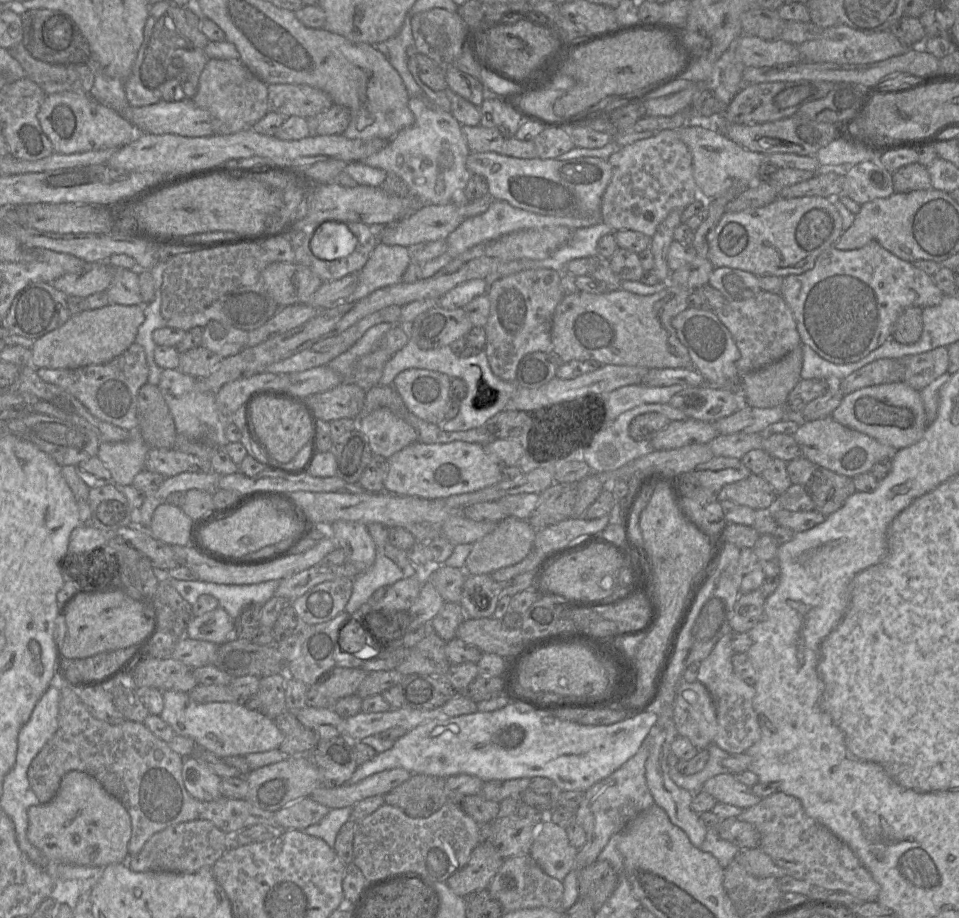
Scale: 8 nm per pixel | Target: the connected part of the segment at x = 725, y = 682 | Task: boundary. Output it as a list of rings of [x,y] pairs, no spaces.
[[[731,631],[721,637],[710,655],[700,663],[697,677],[708,689],[716,708],[718,732],[714,743],[729,754],[739,754],[745,753],[760,739],[761,730],[753,708],[756,690],[754,686],[748,685],[738,677],[733,670],[732,656],[735,653],[732,648],[733,633],[741,632]]]

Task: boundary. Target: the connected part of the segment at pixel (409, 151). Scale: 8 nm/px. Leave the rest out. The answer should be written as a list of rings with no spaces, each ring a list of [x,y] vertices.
[[[426,95],[421,98],[410,97],[408,104],[415,117],[414,124],[399,131],[383,149],[366,157],[362,162],[399,176],[408,186],[410,193],[421,200],[422,205],[443,205],[452,202],[460,196],[472,176],[466,166],[470,150],[461,130],[462,125],[451,112],[433,104]]]

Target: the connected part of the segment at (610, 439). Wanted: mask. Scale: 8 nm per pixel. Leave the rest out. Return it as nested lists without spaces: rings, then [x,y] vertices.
[[[642,383],[618,388],[606,394],[595,395],[596,404],[602,405],[602,427],[597,432],[590,446],[573,452],[565,460],[584,461],[591,468],[592,473],[610,474],[630,461],[638,458],[647,448],[647,443],[635,441],[629,434],[632,420],[647,412],[658,412],[670,421],[685,420],[689,417],[684,412],[672,407],[669,401],[673,395],[688,386],[674,384],[666,387],[650,387]]]

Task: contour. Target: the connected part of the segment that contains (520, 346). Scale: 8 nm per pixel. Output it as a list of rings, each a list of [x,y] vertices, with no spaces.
[[[548,268],[523,270],[508,275],[489,286],[490,314],[485,325],[484,350],[492,372],[500,379],[515,383],[520,360],[532,352],[553,353],[552,320],[562,300],[562,272]]]

